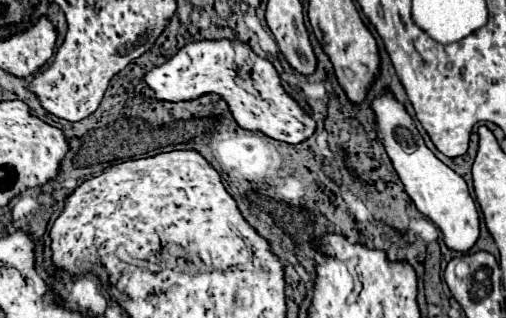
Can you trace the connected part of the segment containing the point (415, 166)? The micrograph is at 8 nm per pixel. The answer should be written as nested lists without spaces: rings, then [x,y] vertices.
[[[386,93],[378,99],[374,99],[372,109],[374,109],[376,121],[378,121],[378,137],[382,139],[386,153],[388,153],[400,181],[404,183],[406,193],[414,201],[416,209],[440,227],[448,249],[458,251],[458,253],[468,253],[478,241],[480,217],[476,211],[476,203],[468,193],[466,181],[456,171],[452,171],[448,165],[444,165],[426,147],[422,135],[418,133],[418,129],[414,125],[414,119],[406,113],[406,109],[392,95]]]

